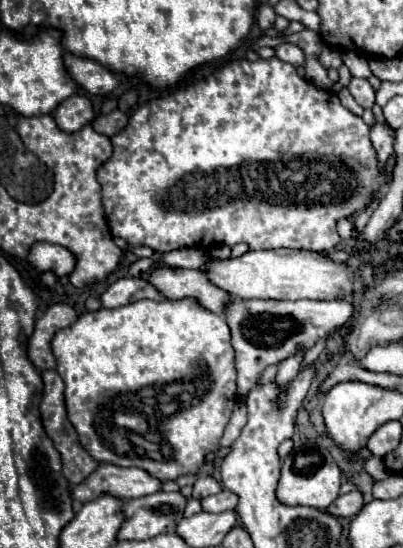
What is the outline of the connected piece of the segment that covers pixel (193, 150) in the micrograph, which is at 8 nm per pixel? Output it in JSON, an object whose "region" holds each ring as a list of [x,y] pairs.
{"region":[[[271,57],[271,59],[259,59],[255,63],[247,59],[231,61],[221,69],[217,69],[213,75],[201,81],[195,81],[193,85],[181,87],[171,95],[153,99],[141,105],[131,115],[129,125],[119,135],[115,135],[113,157],[107,163],[103,163],[103,167],[97,171],[97,179],[103,187],[103,207],[109,217],[111,233],[115,237],[125,239],[131,247],[147,245],[157,253],[169,253],[183,247],[197,247],[201,243],[227,245],[227,247],[233,247],[237,243],[247,243],[251,251],[289,247],[289,249],[309,249],[309,251],[321,253],[321,251],[333,249],[341,241],[335,229],[339,219],[349,219],[369,207],[369,203],[375,199],[379,189],[387,183],[387,169],[379,165],[377,153],[369,139],[369,127],[361,117],[345,109],[333,91],[323,91],[315,87],[307,79],[299,77],[293,65]]]}

